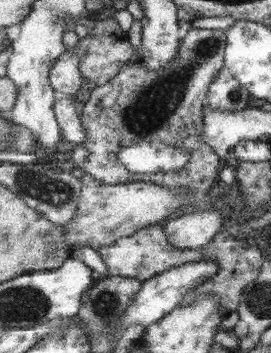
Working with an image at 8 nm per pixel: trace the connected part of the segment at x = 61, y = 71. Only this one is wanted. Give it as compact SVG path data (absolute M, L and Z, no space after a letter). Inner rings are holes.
M66 51L58 62L54 63L50 73L50 84L53 84L58 95L76 96L76 92L82 86L84 75L80 71L80 55Z

